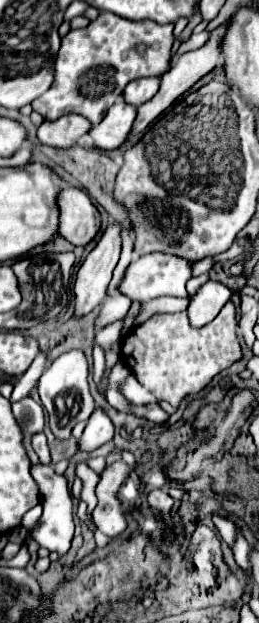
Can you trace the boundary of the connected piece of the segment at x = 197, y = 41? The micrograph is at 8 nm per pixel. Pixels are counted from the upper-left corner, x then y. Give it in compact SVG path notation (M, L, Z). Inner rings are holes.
M208 29L202 31L202 33L192 33L192 37L178 47L178 55L186 53L186 51L194 51L194 49L204 47L204 43L208 43L208 39L210 39L210 33L212 33L212 31L208 31Z

